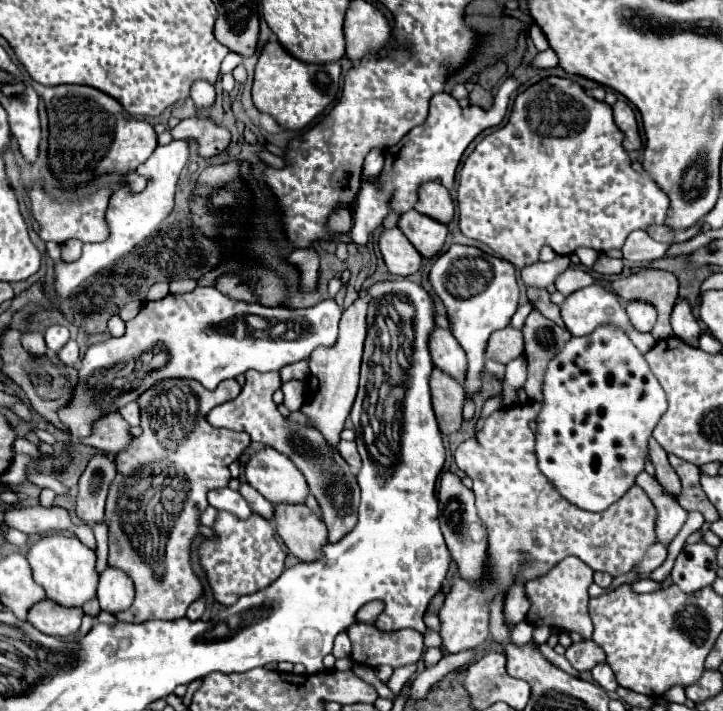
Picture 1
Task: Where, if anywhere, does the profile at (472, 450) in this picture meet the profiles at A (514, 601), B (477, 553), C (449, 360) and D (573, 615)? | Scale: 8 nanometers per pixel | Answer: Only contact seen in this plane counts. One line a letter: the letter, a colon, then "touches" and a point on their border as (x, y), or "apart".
A: touches (513, 586)
B: touches (485, 529)
C: apart
D: touches (558, 563)

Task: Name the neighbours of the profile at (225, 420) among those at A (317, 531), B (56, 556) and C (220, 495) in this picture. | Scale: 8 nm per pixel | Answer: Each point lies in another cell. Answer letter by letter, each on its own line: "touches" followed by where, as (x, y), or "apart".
A: touches (326, 528)
B: apart
C: apart

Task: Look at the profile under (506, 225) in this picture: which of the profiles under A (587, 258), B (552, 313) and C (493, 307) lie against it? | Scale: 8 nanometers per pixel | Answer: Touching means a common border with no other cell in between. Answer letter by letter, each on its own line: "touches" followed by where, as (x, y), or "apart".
A: touches (588, 247)
B: apart
C: touches (507, 260)

